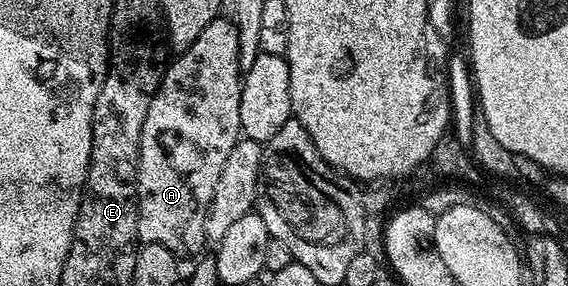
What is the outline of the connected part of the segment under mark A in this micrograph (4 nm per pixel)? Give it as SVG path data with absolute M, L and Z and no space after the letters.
M216 17L196 36L191 46L177 55L178 59L171 61L166 67L166 74L162 77L160 88L154 94L152 104L148 108L148 116L142 125L142 139L140 140L140 156L138 157L138 237L145 244L160 244L168 248L168 252L179 256L203 253L202 246L207 245L206 240L206 215L210 212L212 196L216 192L216 183L220 181L220 172L224 172L224 160L228 160L228 152L238 142L242 134L240 124L240 96L242 95L243 75L238 69L238 57L240 56L240 40L238 39L238 27L229 18Z

